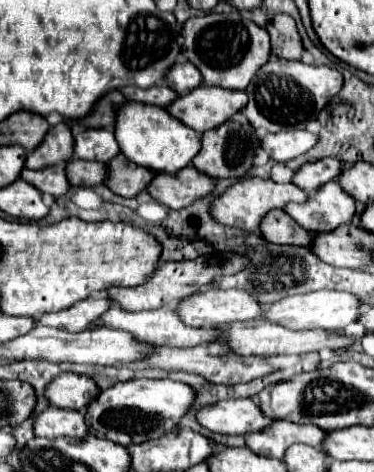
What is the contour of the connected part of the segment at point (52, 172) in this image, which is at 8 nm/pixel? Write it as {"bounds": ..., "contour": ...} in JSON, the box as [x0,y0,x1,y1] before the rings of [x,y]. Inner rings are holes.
{"bounds":[20,164,70,198],"contour":[[[54,164],[54,166],[48,166],[44,170],[22,168],[20,178],[26,180],[28,184],[32,184],[34,188],[38,188],[42,194],[52,194],[54,198],[66,194],[70,188],[68,178],[64,174],[64,164]]]}

